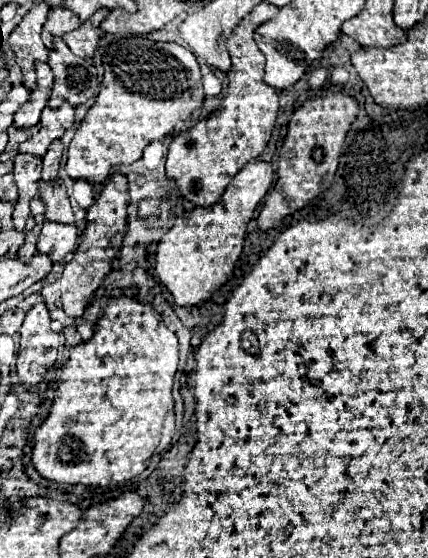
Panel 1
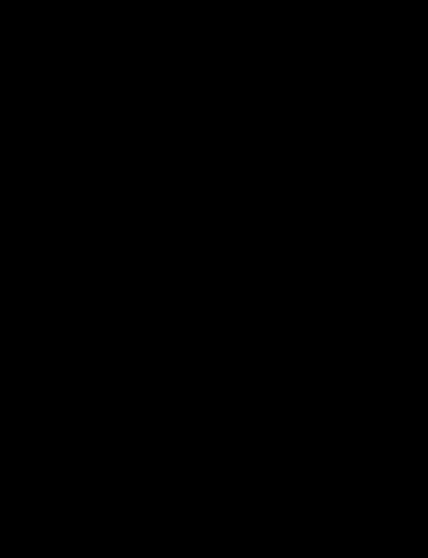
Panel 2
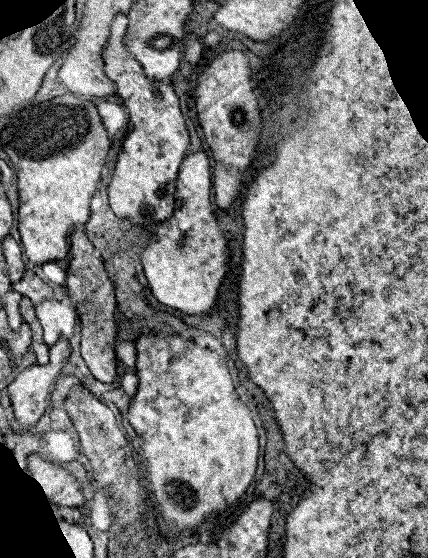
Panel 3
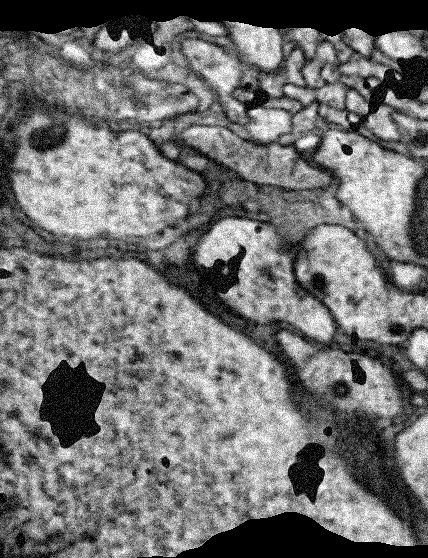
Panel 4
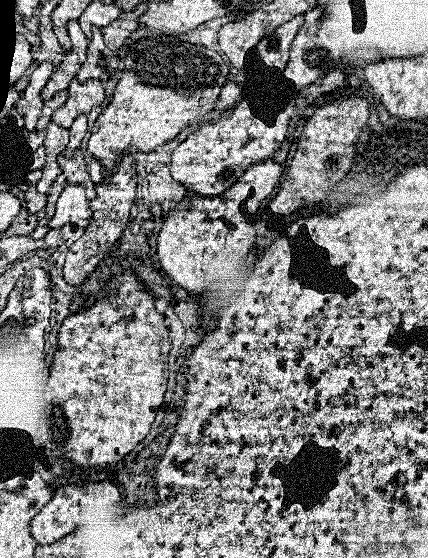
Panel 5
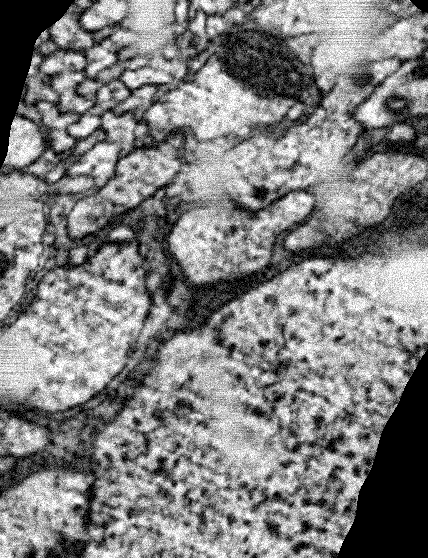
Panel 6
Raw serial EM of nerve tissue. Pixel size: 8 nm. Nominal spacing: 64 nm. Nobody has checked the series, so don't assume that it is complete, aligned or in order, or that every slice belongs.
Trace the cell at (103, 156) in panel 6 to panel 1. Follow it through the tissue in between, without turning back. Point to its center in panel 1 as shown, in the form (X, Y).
(56, 240)

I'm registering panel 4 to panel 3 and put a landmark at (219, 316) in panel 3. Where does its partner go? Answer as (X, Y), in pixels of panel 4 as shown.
(182, 263)

